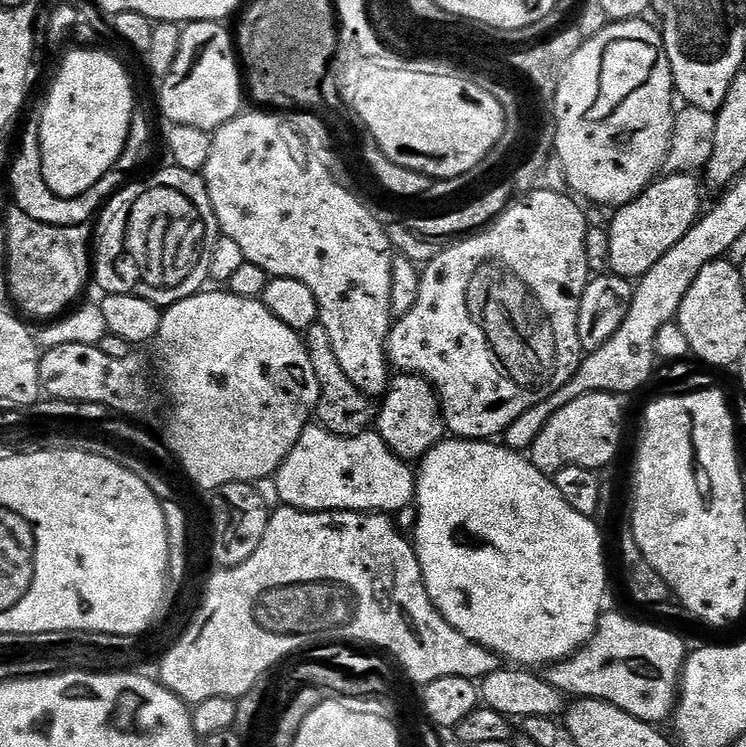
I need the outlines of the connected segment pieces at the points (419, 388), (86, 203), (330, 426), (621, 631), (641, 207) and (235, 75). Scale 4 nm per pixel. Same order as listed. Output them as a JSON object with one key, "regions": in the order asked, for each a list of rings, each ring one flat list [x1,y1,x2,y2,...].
{"regions":[[[396,374,391,377,388,391,382,397,378,415,374,420,375,431,399,460,419,462,425,454,446,436,444,413,440,411,440,398,431,384,422,376]],[[32,118,32,121,24,128,24,141,12,160,12,169,8,172,8,184,12,187,12,201,15,207,20,208,24,214,30,214,34,222,46,222,50,226,78,226,88,224,103,209,104,205,124,187,125,177,119,176,119,171,107,172,90,190,86,190,80,196,67,200,58,194,54,194,46,186,46,178,42,178,42,150,40,149,40,121]],[[319,322,311,324,306,330,303,341,304,345,308,347,310,366,314,366,314,374,318,378,318,386,320,387,320,397,316,403,316,411,314,413,315,419,323,427,327,428,329,432,333,432,335,436,365,435,374,420,373,401,369,397,364,396,362,390,358,390,358,386,354,386,354,382,350,382,350,378,346,378,342,366,338,363,338,357,334,354,334,346,330,346,330,334,326,334,326,326,322,326]],[[608,610,601,615,595,634,579,652,558,664,545,667,542,675,550,682,550,686,569,697,605,700,626,710,626,714,634,714,634,718,642,718,648,724,660,726,667,716,669,719,673,715,676,707,685,659,684,644,670,629,659,628,656,624,643,624,640,620,631,620,620,612]],[[686,172,661,175,641,192,637,200,615,209,616,217,613,218,612,224,607,225,608,267,615,275,625,276,627,280,635,281,644,276,646,270,650,270,650,266,654,266,654,262,658,262,658,258,662,258,662,254,666,254,666,250,678,246,678,242,682,242,682,238,686,238,686,234,702,215,700,184,696,179,695,175]],[[194,20,190,24,183,25,182,28,182,46,178,46,178,58,174,58,174,70,168,76,163,77,162,83,164,84,160,88,160,108,164,111,164,116,168,119,169,125,181,124,182,126,198,126,198,130,206,130,207,132,215,132,217,128,221,128,226,122,230,122,236,116,239,116,242,111,242,105,244,96,246,100,246,92,242,87,242,68,238,63,238,52,234,47,234,36,230,31,227,32,224,29,223,23,214,20]]]}

